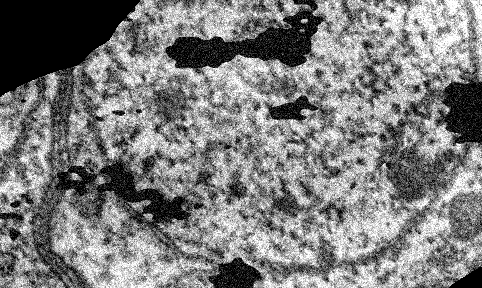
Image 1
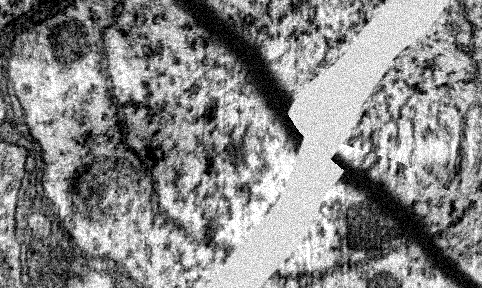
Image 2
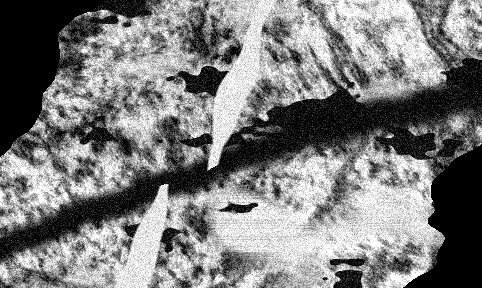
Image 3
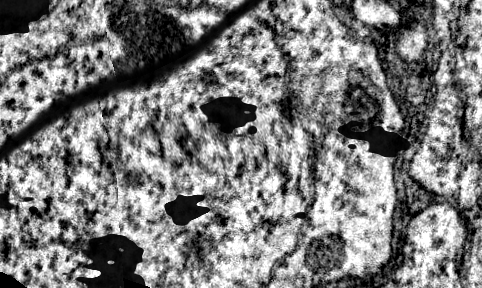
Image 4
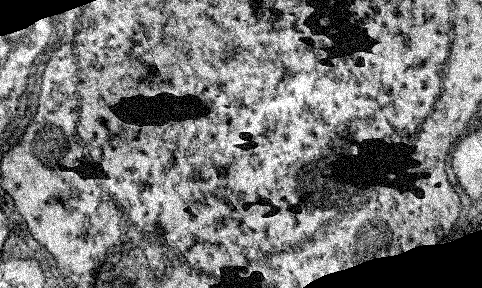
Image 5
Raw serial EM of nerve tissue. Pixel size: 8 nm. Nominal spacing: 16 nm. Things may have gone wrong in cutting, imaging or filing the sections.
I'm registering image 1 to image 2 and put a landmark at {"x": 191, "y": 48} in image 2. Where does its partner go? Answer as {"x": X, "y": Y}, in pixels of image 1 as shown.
{"x": 175, "y": 142}

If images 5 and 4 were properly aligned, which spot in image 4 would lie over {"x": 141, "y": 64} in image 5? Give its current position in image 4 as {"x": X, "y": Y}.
{"x": 202, "y": 260}

